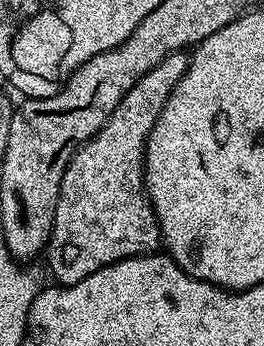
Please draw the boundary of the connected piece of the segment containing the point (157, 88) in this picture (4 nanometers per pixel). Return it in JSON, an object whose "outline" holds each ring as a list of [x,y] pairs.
{"outline":[[[184,51],[168,53],[162,63],[146,71],[146,75],[142,75],[142,79],[138,79],[134,87],[126,91],[122,103],[114,107],[108,122],[85,141],[70,159],[60,184],[54,227],[46,246],[48,265],[59,284],[73,285],[86,279],[86,275],[113,265],[116,261],[139,257],[141,253],[155,253],[161,248],[160,224],[152,200],[148,197],[148,190],[144,188],[144,148],[166,99],[188,69],[188,58],[189,54]]]}

